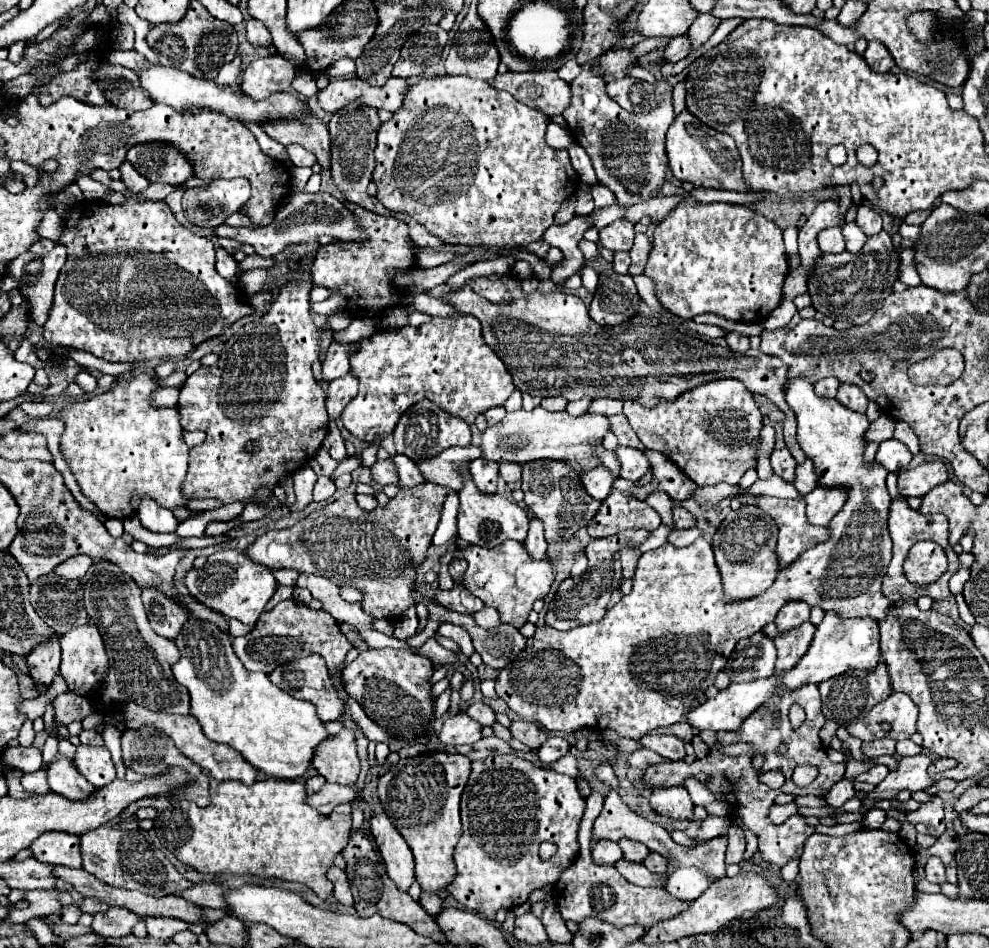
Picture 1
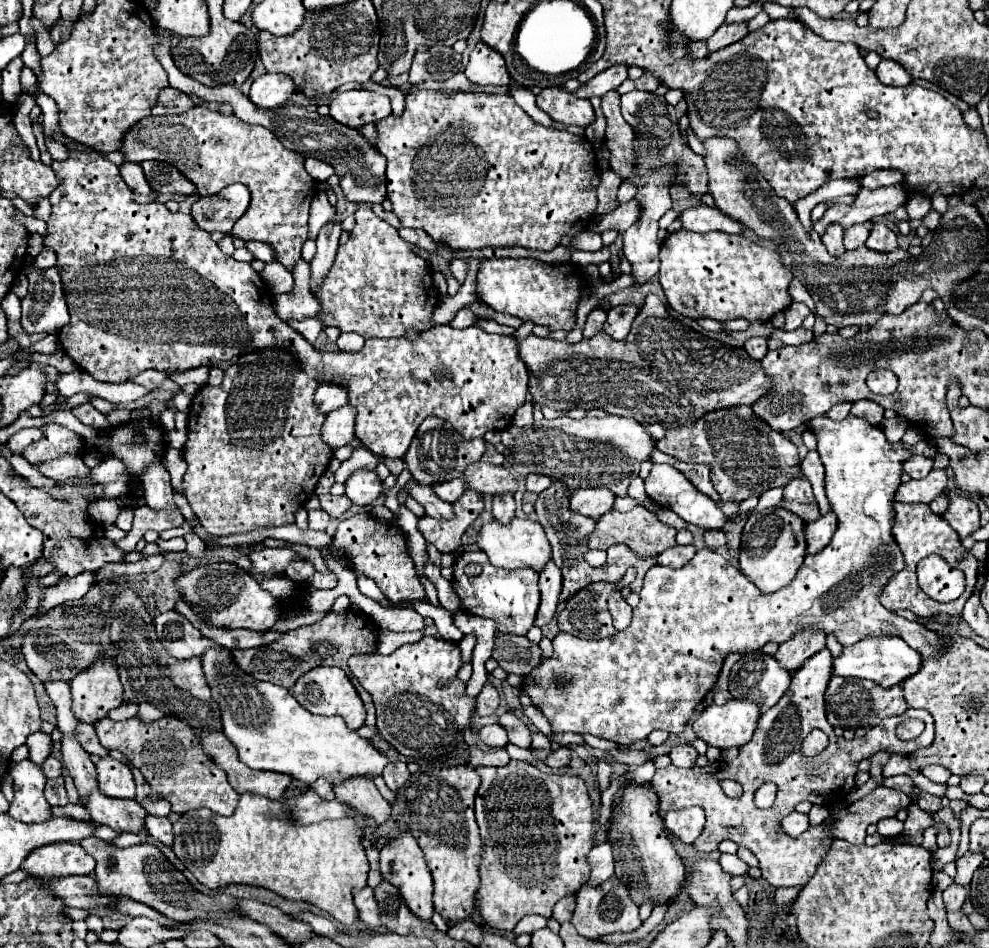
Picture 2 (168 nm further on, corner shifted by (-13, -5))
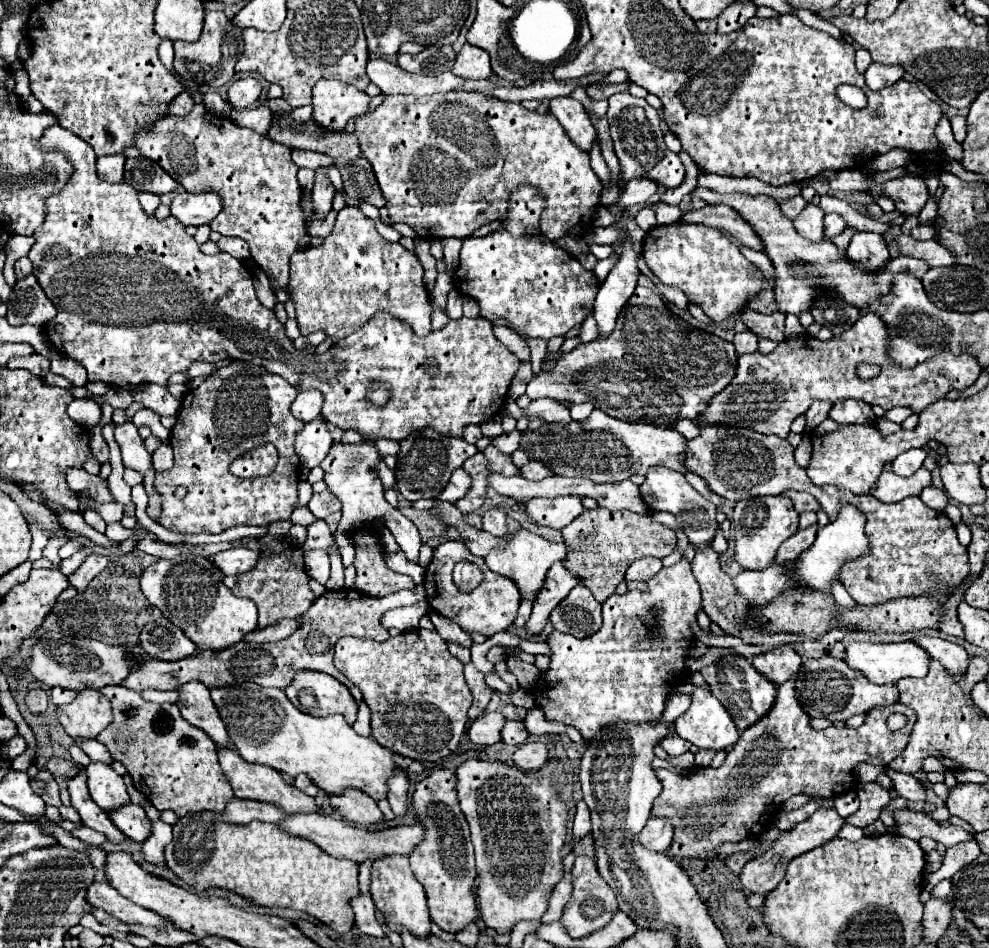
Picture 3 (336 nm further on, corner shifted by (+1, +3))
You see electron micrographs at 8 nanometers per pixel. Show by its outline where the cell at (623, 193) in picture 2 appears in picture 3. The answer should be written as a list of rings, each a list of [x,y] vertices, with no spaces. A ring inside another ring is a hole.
[[[620,92],[610,96],[608,106],[608,122],[610,122],[610,136],[614,142],[616,156],[622,166],[622,174],[626,180],[632,178],[650,178],[666,188],[680,186],[684,180],[684,166],[678,154],[670,152],[664,144],[664,134],[660,130],[660,116],[654,108],[648,106],[644,98],[634,98],[628,92]]]

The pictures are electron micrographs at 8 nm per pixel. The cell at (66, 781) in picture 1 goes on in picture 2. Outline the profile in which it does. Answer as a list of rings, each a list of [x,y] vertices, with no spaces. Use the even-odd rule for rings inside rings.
[[[100,790],[80,798],[80,804],[88,810],[96,824],[106,824],[120,832],[140,832],[144,828],[146,810],[134,800],[108,798]]]

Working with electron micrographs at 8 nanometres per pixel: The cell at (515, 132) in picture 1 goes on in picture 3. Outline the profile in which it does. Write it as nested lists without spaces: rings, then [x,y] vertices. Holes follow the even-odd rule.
[[[448,92],[444,96],[422,96],[422,98],[414,98],[414,96],[386,96],[384,102],[370,112],[368,116],[362,116],[356,120],[356,136],[360,142],[360,150],[364,154],[364,158],[372,164],[372,170],[376,174],[376,180],[382,188],[384,198],[388,200],[386,210],[390,212],[390,218],[394,222],[404,222],[408,226],[412,226],[416,230],[416,234],[420,238],[426,240],[436,240],[436,238],[468,238],[474,230],[478,230],[484,224],[490,224],[492,220],[502,220],[508,212],[508,198],[510,192],[518,186],[518,184],[532,184],[536,188],[540,188],[540,192],[544,194],[546,200],[546,210],[542,214],[540,220],[540,232],[548,238],[548,240],[558,240],[568,236],[574,230],[574,236],[586,236],[588,232],[592,232],[592,218],[602,194],[602,182],[598,180],[598,176],[592,172],[590,168],[590,158],[586,152],[582,152],[580,148],[576,148],[570,138],[566,136],[564,128],[560,126],[560,122],[552,116],[552,114],[538,114],[532,110],[526,110],[522,104],[512,104],[512,102],[502,102],[478,92]]]

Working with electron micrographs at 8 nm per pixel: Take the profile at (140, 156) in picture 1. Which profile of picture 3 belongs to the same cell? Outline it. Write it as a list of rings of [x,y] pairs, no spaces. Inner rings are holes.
[[[126,158],[124,182],[130,184],[136,192],[168,194],[176,190],[176,180],[166,174],[156,162],[148,158]]]

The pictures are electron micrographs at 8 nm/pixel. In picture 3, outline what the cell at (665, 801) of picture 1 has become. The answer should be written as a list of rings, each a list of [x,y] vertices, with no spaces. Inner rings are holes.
[[[650,818],[646,828],[642,828],[638,840],[644,844],[644,848],[652,852],[666,852],[674,836],[672,826],[666,822],[666,818]]]

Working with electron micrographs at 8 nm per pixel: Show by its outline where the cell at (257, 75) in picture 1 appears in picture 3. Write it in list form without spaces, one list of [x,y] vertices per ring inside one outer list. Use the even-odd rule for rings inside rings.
[[[246,76],[246,78],[236,78],[226,94],[226,100],[236,108],[236,110],[246,110],[250,108],[262,92],[262,86],[256,78]]]

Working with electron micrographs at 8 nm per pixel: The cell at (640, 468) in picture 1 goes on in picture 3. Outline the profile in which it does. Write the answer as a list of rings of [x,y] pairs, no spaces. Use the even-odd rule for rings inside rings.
[[[664,466],[650,468],[646,474],[646,482],[640,486],[640,494],[652,512],[674,514],[678,528],[688,536],[688,540],[694,548],[704,548],[704,546],[712,544],[712,540],[720,528],[720,524],[716,522],[716,506],[710,500],[706,500],[704,496],[700,496],[680,472],[664,468]]]

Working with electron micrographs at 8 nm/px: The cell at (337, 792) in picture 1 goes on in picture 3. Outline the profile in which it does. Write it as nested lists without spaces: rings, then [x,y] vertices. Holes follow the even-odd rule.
[[[232,798],[226,804],[224,810],[224,822],[228,824],[250,824],[252,820],[260,820],[260,822],[280,822],[284,820],[288,814],[282,812],[278,806],[272,804],[264,804],[264,802],[256,802],[256,800],[240,800],[240,798]]]

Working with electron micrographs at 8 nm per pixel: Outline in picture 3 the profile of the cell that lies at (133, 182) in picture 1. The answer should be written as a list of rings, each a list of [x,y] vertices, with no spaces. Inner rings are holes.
[[[114,154],[114,156],[98,156],[96,160],[96,170],[102,180],[108,182],[124,182],[124,156]]]

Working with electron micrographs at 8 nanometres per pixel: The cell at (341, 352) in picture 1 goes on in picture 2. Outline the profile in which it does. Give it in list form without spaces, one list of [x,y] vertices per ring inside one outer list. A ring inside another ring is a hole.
[[[330,382],[320,384],[316,388],[314,402],[318,404],[320,412],[328,414],[334,408],[340,408],[340,406],[344,406],[348,402],[348,390],[344,386],[340,386],[340,384],[330,384]]]

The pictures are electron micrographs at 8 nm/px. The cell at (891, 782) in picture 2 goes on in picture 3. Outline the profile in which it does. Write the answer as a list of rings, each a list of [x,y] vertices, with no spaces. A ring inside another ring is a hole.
[[[888,770],[888,776],[892,778],[892,788],[898,792],[898,796],[906,800],[926,800],[926,788],[920,780],[916,780],[910,774],[898,774],[894,770]]]

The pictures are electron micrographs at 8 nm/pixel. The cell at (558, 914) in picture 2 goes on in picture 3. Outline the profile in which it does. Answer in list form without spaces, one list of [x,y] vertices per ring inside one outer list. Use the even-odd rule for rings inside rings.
[[[570,852],[570,854],[562,860],[564,876],[562,876],[560,884],[556,884],[556,888],[552,890],[548,910],[546,910],[544,916],[542,916],[542,924],[550,924],[550,922],[556,922],[556,920],[562,918],[562,910],[564,910],[564,906],[568,904],[570,894],[572,894],[572,874],[570,874],[570,868],[572,868],[574,860],[576,860],[576,854],[574,854],[574,852]]]

